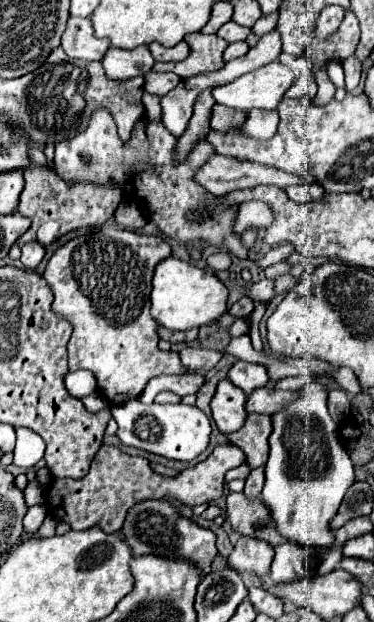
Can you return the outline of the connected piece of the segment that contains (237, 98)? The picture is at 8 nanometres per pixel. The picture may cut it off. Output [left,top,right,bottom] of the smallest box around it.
[212,60,294,110]

